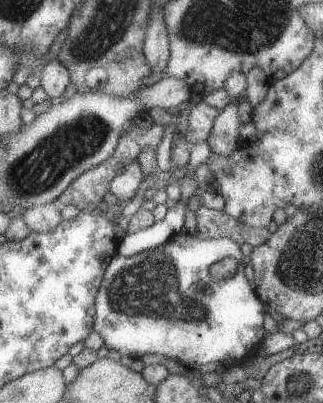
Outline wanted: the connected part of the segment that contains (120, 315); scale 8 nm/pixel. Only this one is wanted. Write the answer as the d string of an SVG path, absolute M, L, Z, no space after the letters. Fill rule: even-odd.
M181 232L153 250L128 257L115 253L105 269L96 296L96 321L93 322L93 332L99 334L103 346L113 356L133 355L141 359L141 356L147 354L161 354L192 371L194 367L211 362L219 362L227 369L232 365L242 364L257 350L265 334L265 313L263 303L256 295L253 285L243 275L247 261L241 254L239 245L227 237L199 240L194 234ZM227 257L237 262L237 271L227 280L213 280L209 276L209 266Z

